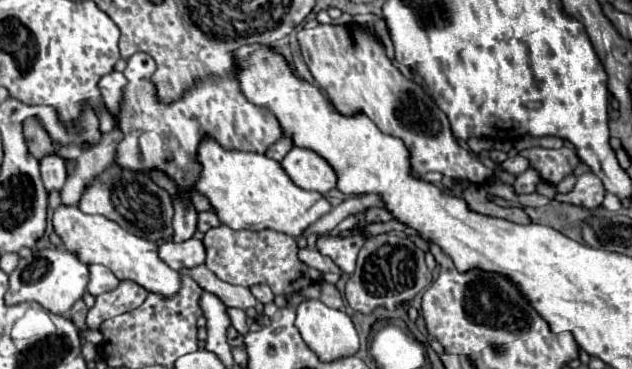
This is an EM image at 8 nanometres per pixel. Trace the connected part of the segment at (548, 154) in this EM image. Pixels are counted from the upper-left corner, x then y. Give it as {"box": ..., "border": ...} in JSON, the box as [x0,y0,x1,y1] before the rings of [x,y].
{"box":[520,148,580,184],"border":[[[528,148],[520,152],[530,160],[530,168],[534,168],[540,178],[548,184],[558,184],[562,178],[572,174],[572,170],[578,166],[580,158],[574,148],[560,148],[560,150],[548,150],[548,148]]]}

